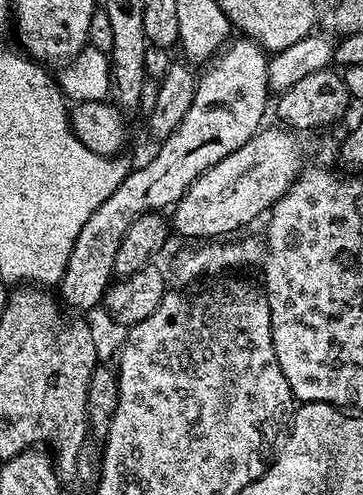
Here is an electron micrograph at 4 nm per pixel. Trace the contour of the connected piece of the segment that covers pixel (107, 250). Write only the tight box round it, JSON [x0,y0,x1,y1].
[58,38,270,314]

